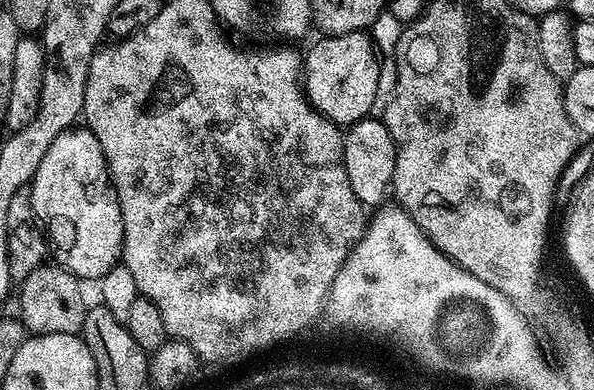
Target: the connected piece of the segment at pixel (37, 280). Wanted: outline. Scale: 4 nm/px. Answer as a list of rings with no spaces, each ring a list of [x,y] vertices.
[[[43,265],[32,269],[32,273],[28,273],[26,279],[21,280],[19,289],[16,291],[16,299],[18,295],[18,311],[17,314],[22,320],[22,324],[26,326],[27,332],[35,335],[47,335],[48,333],[64,333],[65,335],[77,335],[81,332],[84,325],[84,317],[88,310],[88,302],[86,303],[86,295],[82,292],[84,287],[83,280],[79,279],[64,267],[57,265]]]

